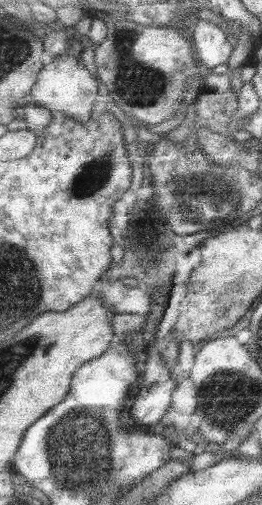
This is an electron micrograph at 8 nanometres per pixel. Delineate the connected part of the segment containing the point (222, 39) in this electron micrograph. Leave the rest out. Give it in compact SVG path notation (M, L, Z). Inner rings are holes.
M200 21L194 29L194 37L199 60L205 66L212 70L230 61L235 46L227 29Z

